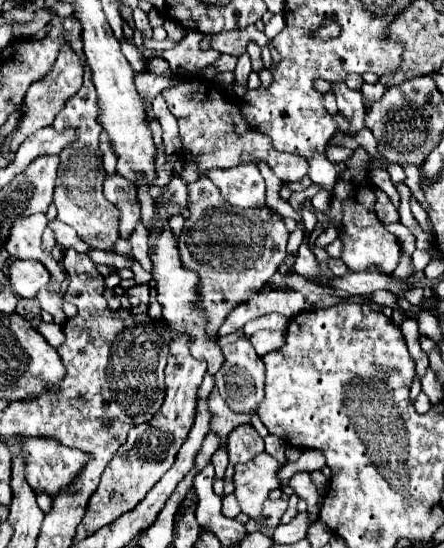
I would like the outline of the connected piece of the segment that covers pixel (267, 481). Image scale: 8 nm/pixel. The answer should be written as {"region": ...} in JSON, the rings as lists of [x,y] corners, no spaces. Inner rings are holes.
{"region":[[[261,453],[253,461],[245,465],[235,465],[235,497],[239,501],[241,513],[249,517],[261,517],[261,505],[267,499],[271,489],[277,489],[279,483],[275,479],[277,463],[271,455]]]}

